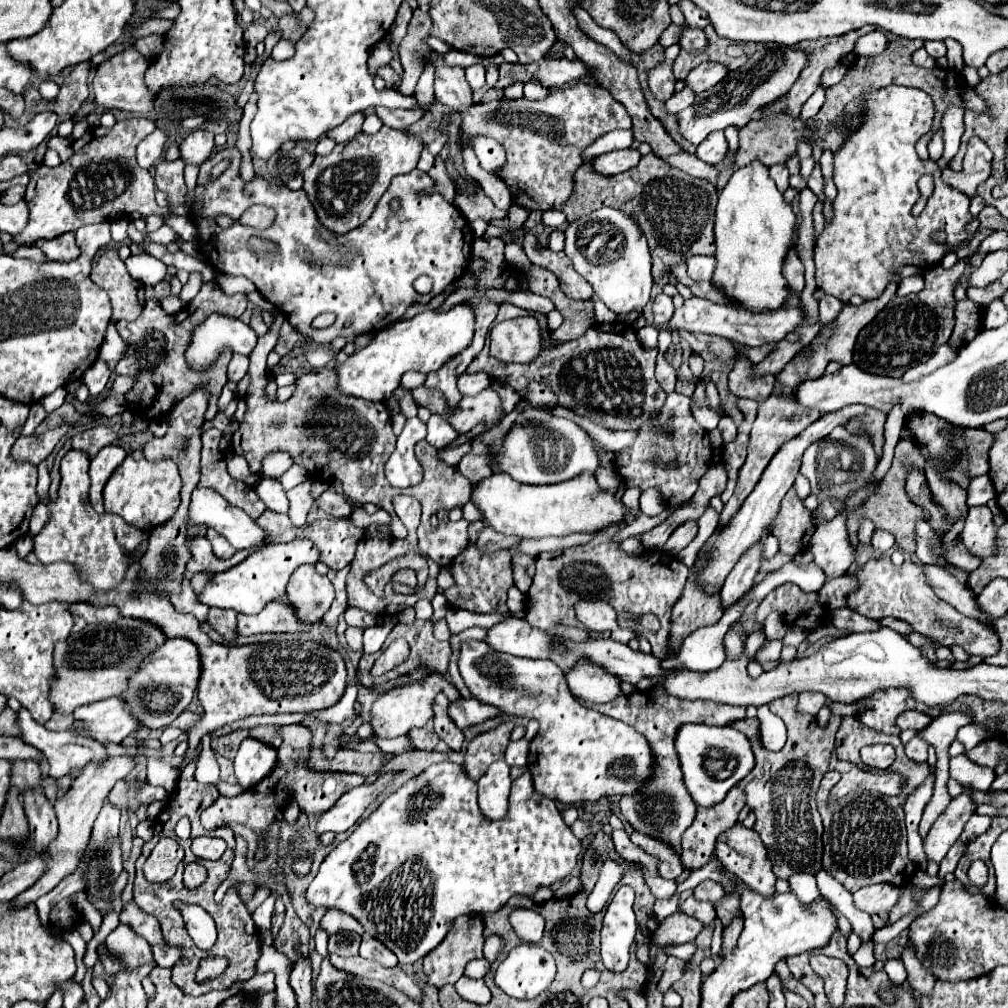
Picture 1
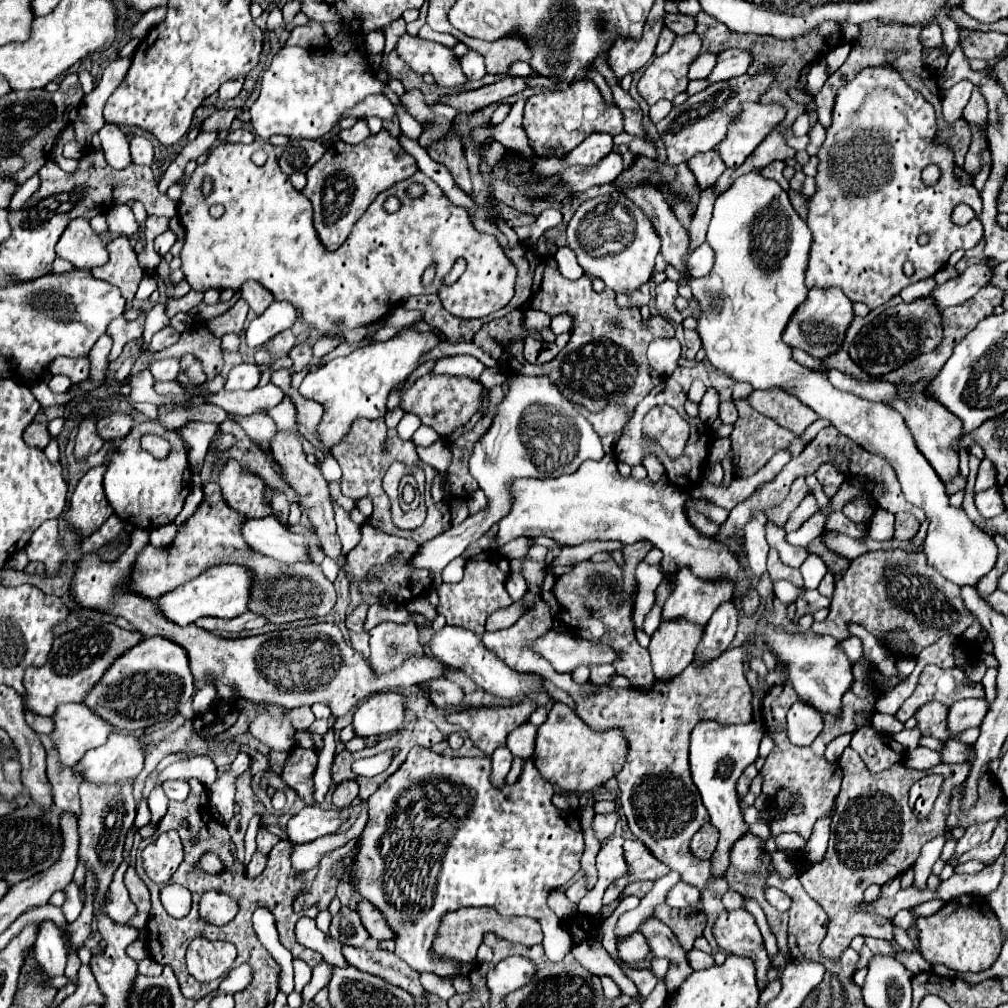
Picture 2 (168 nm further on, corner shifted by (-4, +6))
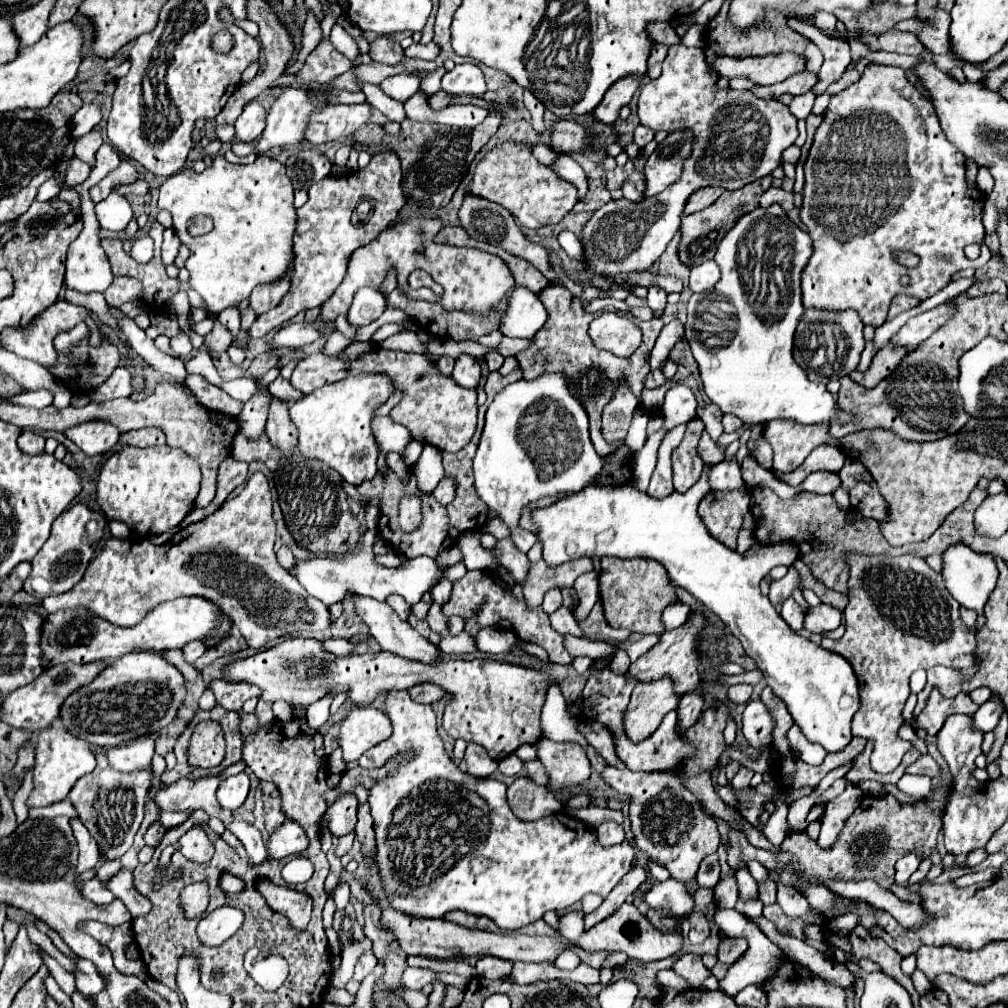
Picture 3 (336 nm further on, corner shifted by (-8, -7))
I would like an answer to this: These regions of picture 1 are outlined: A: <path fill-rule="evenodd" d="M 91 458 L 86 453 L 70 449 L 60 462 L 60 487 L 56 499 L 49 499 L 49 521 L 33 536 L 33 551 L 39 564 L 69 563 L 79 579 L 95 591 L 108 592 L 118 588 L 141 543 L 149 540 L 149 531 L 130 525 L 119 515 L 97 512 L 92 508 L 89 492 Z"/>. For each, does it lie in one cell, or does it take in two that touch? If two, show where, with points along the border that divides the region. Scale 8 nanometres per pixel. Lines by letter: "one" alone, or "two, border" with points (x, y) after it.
A: one

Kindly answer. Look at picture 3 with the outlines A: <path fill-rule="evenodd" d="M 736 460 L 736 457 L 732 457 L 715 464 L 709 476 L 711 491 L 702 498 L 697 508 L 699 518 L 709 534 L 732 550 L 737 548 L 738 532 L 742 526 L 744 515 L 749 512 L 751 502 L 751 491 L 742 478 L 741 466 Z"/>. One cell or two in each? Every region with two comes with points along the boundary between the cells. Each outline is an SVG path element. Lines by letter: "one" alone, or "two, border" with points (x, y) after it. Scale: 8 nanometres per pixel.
A: two, border (711, 489), (719, 491), (748, 489)

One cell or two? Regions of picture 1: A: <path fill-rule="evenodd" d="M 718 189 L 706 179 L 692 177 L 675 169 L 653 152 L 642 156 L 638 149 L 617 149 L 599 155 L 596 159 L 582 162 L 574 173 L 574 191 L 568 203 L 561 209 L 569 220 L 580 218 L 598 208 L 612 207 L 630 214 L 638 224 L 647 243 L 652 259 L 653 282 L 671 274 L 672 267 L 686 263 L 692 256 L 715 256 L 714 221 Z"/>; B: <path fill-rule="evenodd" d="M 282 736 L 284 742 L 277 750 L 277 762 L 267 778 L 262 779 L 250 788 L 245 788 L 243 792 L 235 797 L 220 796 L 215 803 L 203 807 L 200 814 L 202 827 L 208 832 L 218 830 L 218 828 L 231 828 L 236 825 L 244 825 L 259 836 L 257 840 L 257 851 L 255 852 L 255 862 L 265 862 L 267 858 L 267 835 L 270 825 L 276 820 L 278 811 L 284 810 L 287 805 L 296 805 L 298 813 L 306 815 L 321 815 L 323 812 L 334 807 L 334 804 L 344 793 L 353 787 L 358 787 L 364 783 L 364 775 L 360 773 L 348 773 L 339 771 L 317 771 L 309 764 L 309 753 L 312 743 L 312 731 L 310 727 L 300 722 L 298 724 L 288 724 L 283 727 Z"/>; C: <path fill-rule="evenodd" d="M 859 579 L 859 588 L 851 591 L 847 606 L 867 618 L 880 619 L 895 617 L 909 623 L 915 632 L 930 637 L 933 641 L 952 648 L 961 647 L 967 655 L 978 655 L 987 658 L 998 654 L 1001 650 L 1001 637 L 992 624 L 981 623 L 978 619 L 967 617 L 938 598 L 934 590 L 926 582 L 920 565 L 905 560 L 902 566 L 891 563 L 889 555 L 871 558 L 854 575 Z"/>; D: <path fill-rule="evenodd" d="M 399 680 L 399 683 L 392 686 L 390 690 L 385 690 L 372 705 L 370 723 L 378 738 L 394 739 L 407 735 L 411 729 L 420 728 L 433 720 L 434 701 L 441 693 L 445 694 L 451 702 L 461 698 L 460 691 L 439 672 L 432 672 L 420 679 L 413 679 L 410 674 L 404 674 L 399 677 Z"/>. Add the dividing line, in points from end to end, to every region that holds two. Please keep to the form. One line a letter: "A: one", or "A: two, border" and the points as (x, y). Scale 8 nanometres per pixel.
A: two, border (643, 156), (632, 168), (609, 175), (599, 173), (593, 167), (593, 160)
B: one
C: one
D: one

